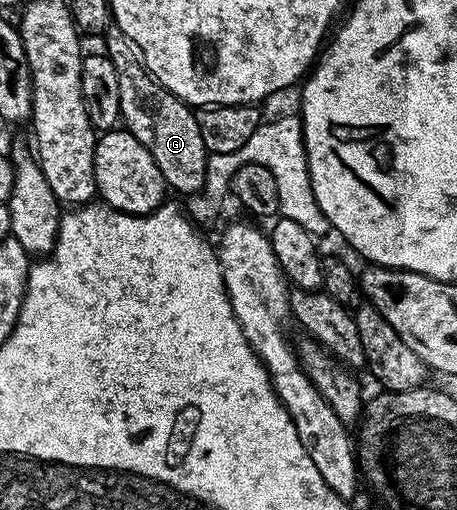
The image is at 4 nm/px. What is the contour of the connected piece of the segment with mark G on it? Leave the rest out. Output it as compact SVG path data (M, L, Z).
M115 25L108 28L103 36L103 50L108 60L114 65L114 73L118 77L118 101L120 102L120 118L123 126L154 157L154 165L162 173L165 184L172 187L183 197L201 194L207 175L208 150L202 145L202 133L198 133L196 111L189 104L180 100L177 95L167 91L148 71L140 51L126 37L122 29Z

